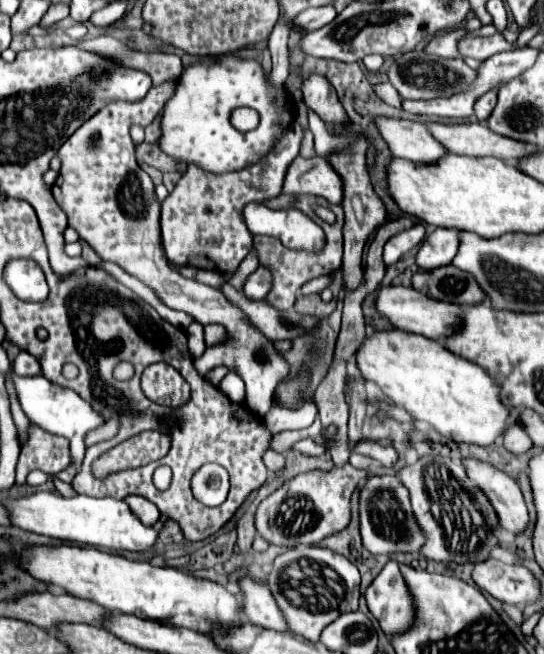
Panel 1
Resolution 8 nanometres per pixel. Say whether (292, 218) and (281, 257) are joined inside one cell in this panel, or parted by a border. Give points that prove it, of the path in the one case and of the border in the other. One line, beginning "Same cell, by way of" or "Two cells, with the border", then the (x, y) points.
Two cells, with the border (253, 235), (262, 233), (263, 235), (273, 236), (278, 238), (285, 247), (295, 251), (320, 253), (326, 245), (324, 230)

